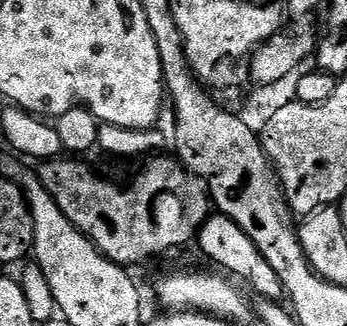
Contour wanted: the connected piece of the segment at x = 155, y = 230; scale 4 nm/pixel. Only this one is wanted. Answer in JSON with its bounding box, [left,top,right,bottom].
[36,157,208,265]

